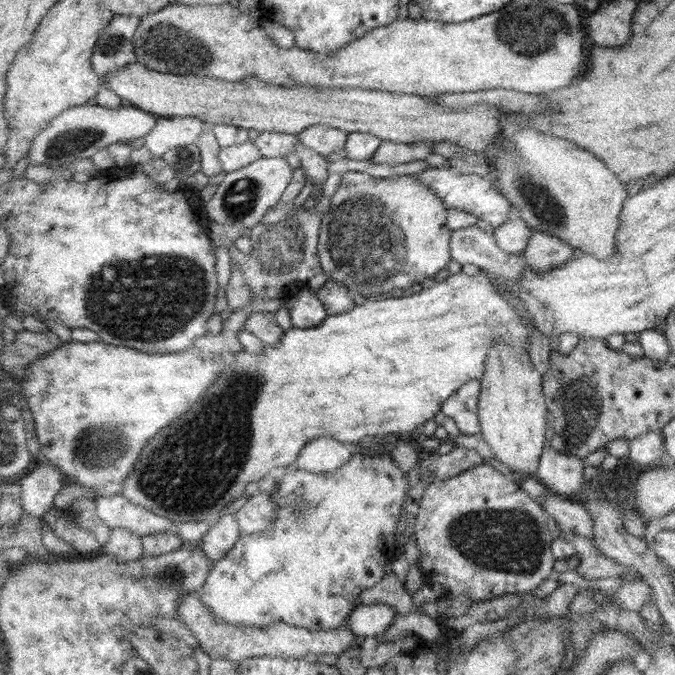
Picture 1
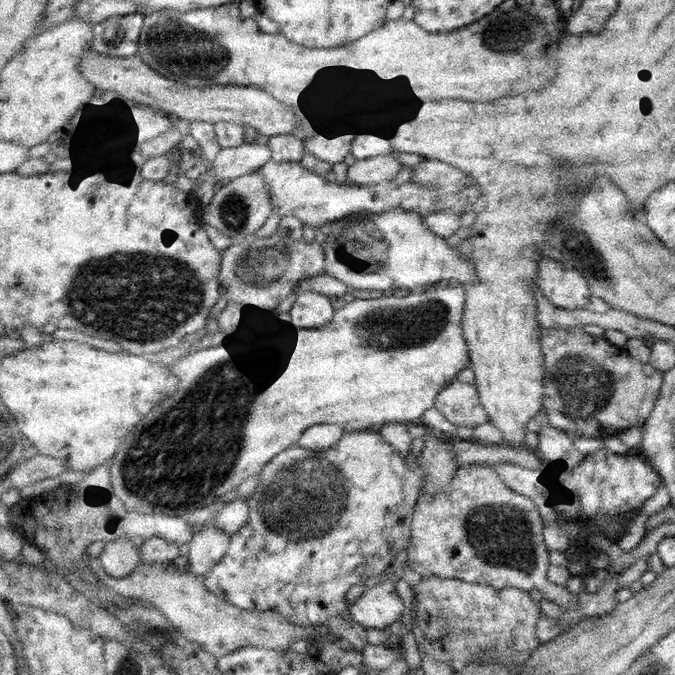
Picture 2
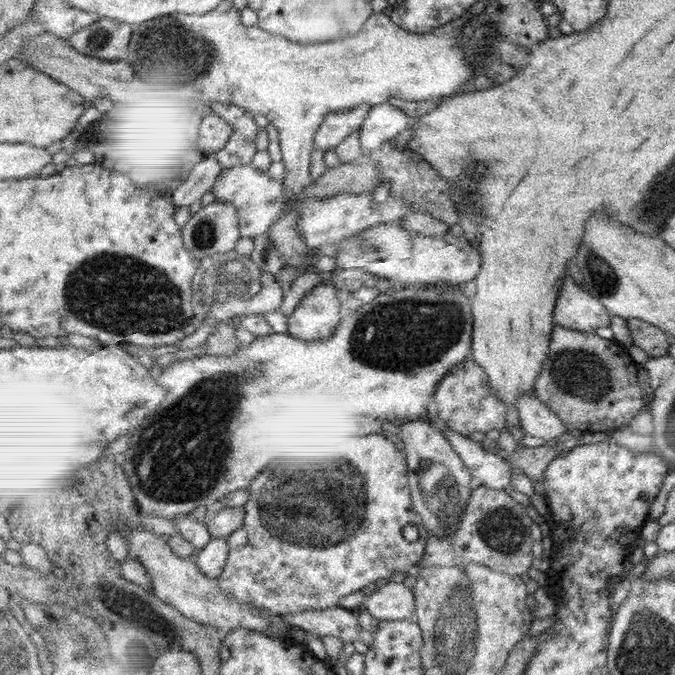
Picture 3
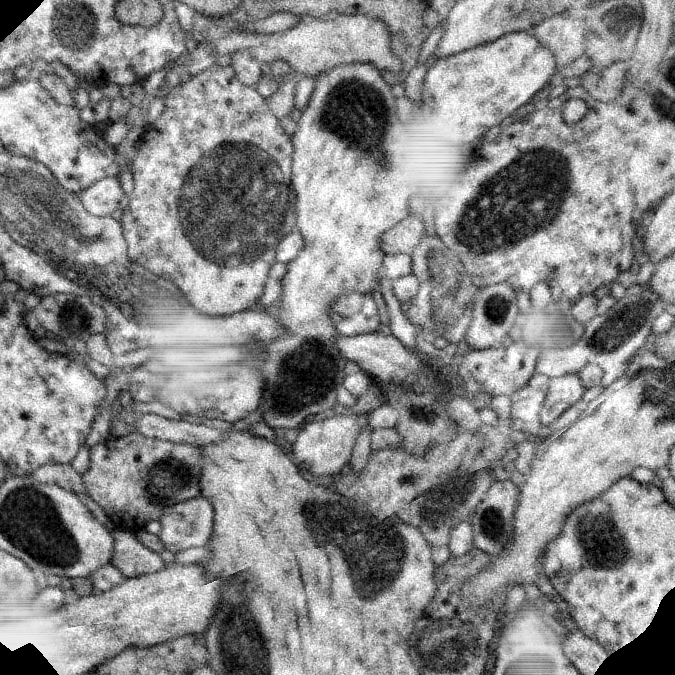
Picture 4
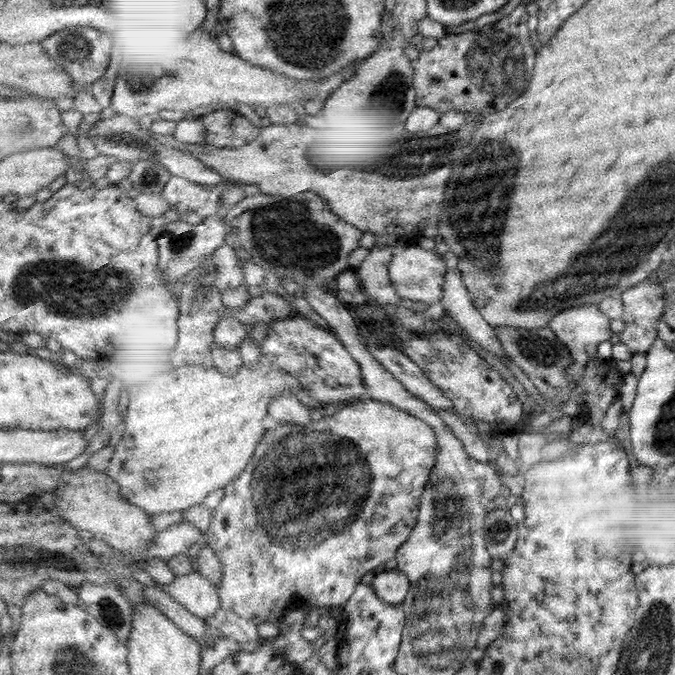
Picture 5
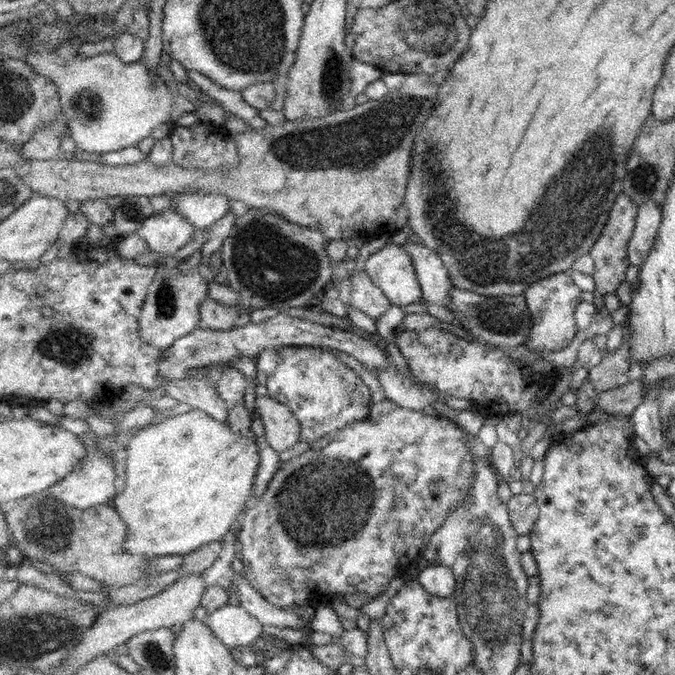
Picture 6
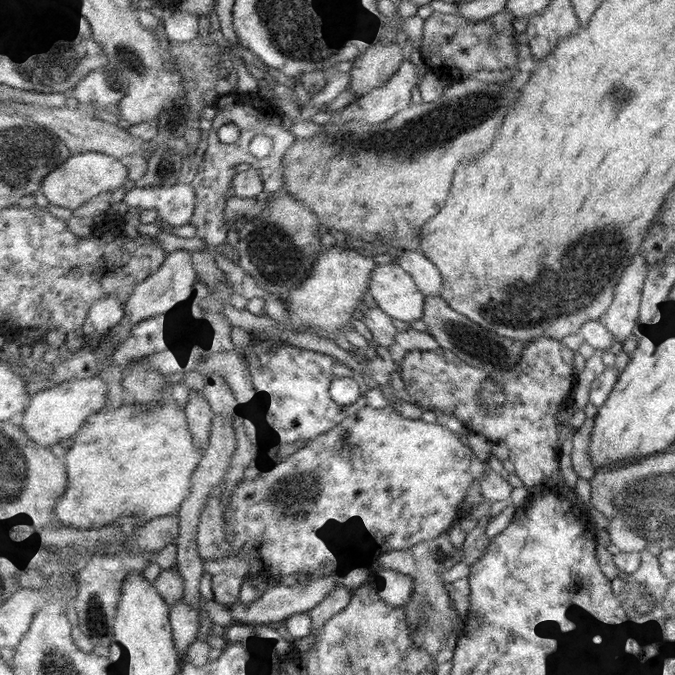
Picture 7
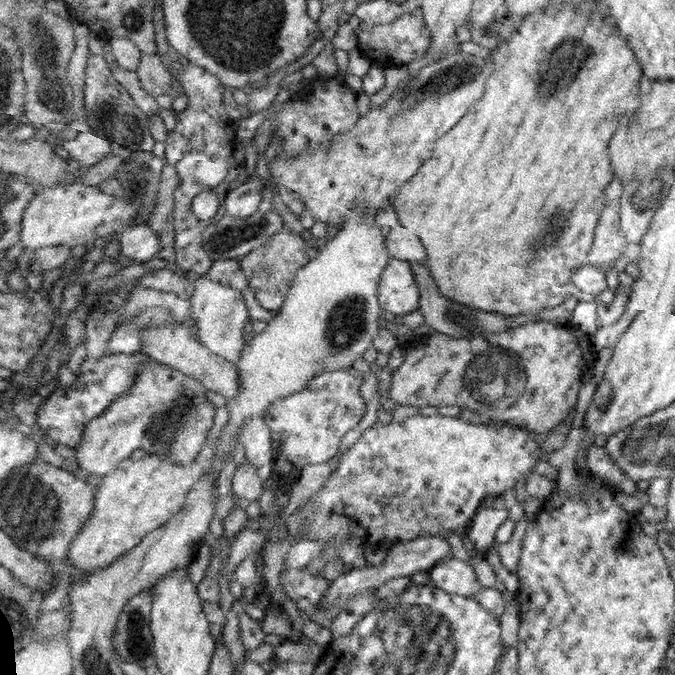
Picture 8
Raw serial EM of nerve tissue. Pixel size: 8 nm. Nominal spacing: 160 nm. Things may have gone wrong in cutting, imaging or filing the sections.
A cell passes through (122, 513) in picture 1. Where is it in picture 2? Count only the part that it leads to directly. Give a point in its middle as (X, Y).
(142, 525)

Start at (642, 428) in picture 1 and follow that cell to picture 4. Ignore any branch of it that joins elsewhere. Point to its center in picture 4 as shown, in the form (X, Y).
(132, 480)

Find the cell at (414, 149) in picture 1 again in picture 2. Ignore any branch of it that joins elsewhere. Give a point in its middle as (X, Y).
(385, 168)

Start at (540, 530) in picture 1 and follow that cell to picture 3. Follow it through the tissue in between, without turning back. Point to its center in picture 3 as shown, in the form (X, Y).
(494, 531)

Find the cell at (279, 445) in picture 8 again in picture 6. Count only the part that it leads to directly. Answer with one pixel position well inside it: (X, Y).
(326, 394)

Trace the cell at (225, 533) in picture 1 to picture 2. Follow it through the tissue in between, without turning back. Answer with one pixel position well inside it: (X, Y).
(208, 547)

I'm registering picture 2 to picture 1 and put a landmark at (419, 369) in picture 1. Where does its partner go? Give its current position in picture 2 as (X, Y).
(418, 366)

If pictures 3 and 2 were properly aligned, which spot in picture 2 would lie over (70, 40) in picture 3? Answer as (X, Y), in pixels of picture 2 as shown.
(78, 35)

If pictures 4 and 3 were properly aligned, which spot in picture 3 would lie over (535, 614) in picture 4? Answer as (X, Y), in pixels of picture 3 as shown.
(395, 9)

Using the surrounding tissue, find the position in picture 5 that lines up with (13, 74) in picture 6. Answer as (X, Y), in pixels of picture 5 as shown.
(70, 25)

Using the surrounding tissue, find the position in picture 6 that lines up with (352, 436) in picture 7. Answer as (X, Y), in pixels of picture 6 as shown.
(362, 437)

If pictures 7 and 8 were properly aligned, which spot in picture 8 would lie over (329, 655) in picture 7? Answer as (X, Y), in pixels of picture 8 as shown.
(388, 657)

